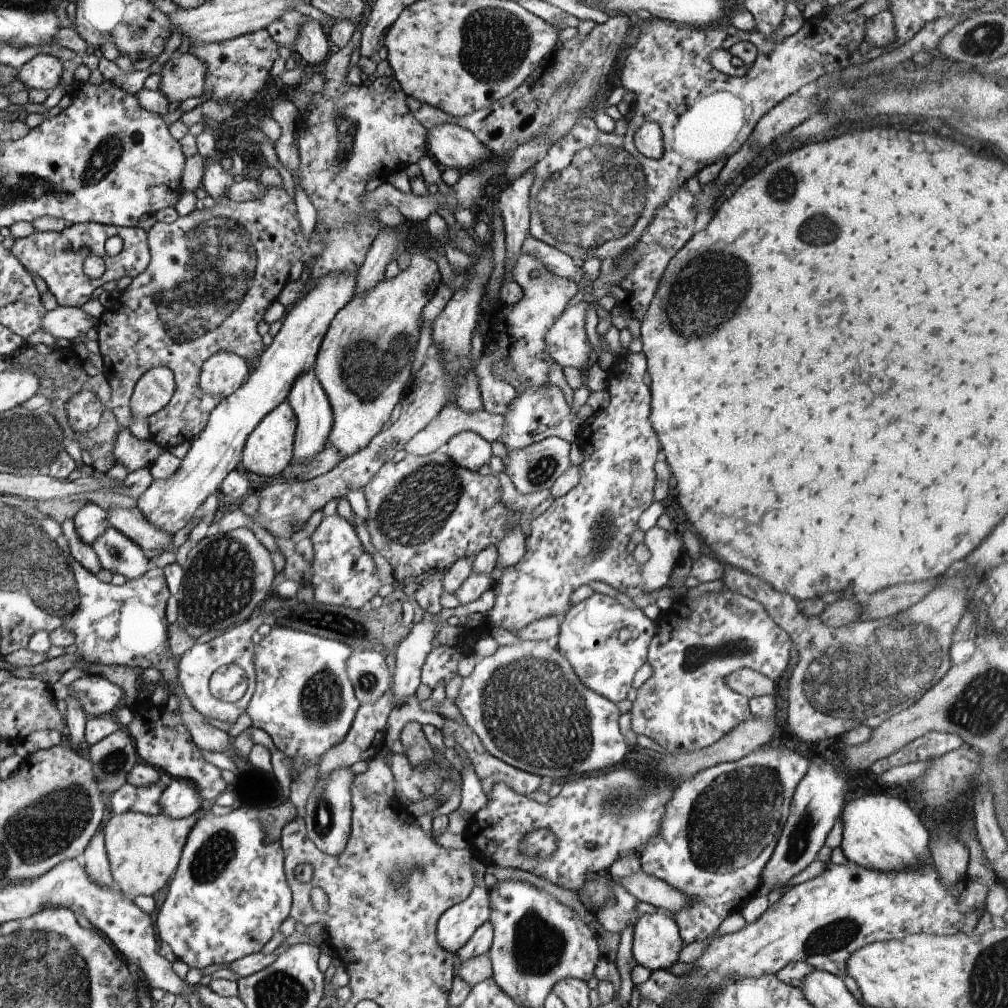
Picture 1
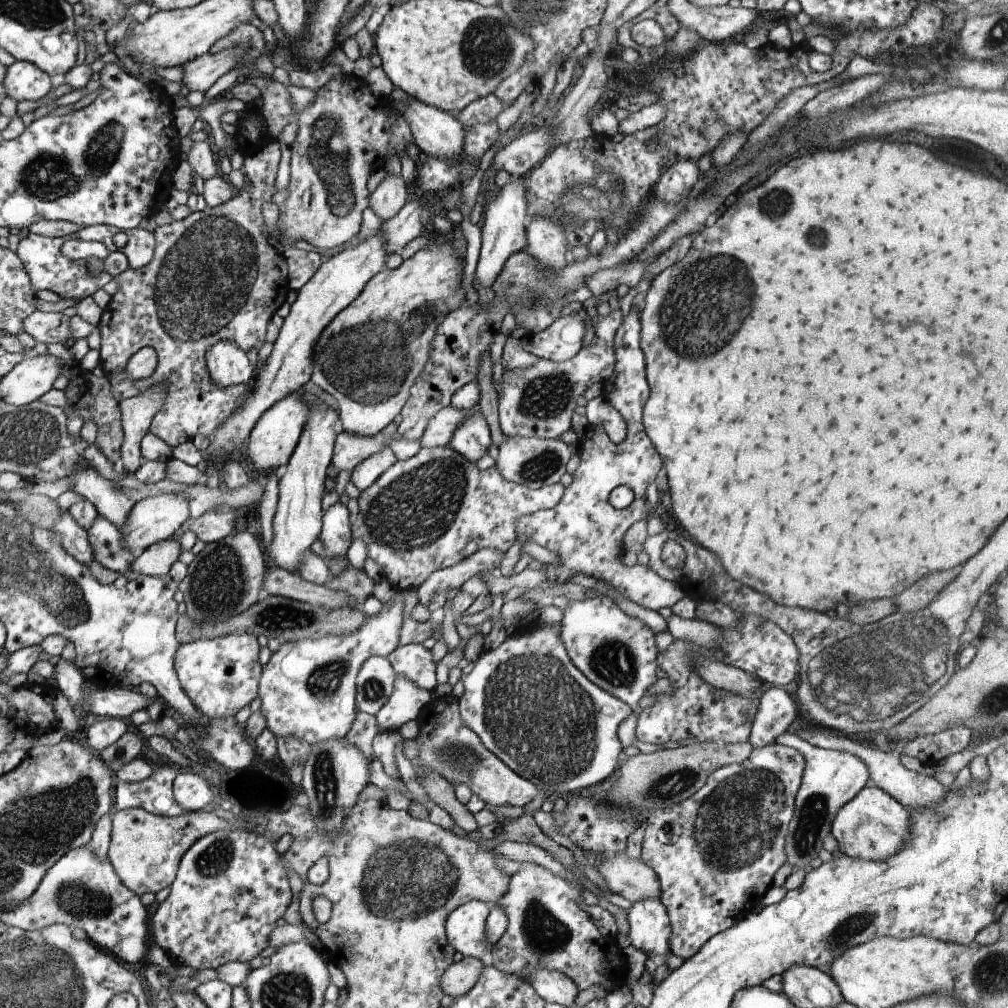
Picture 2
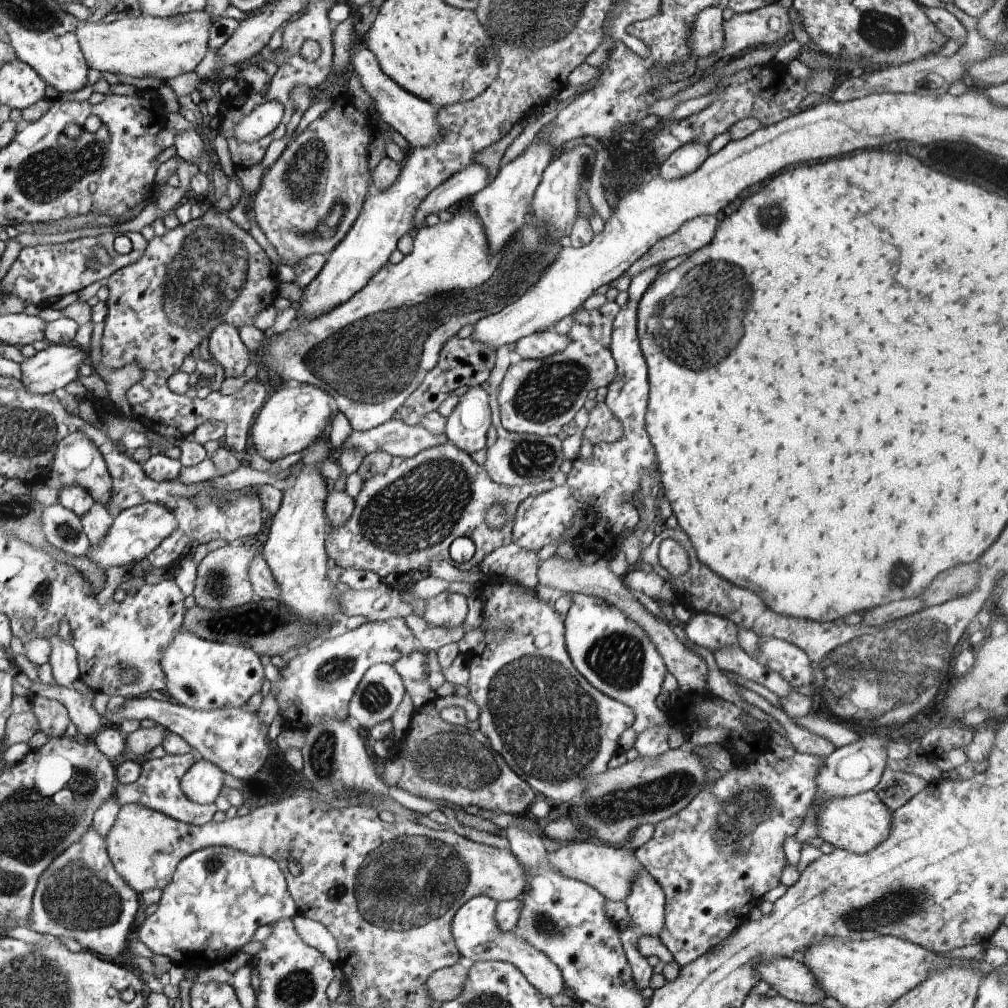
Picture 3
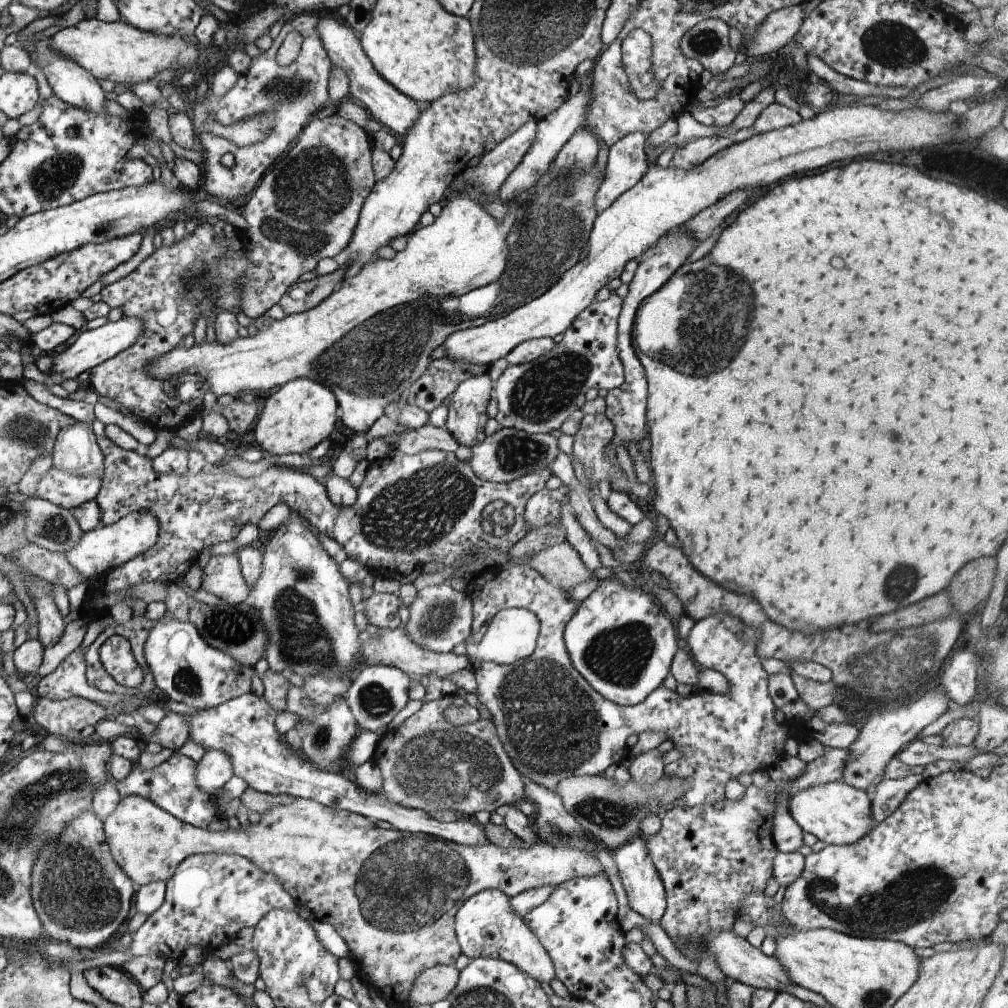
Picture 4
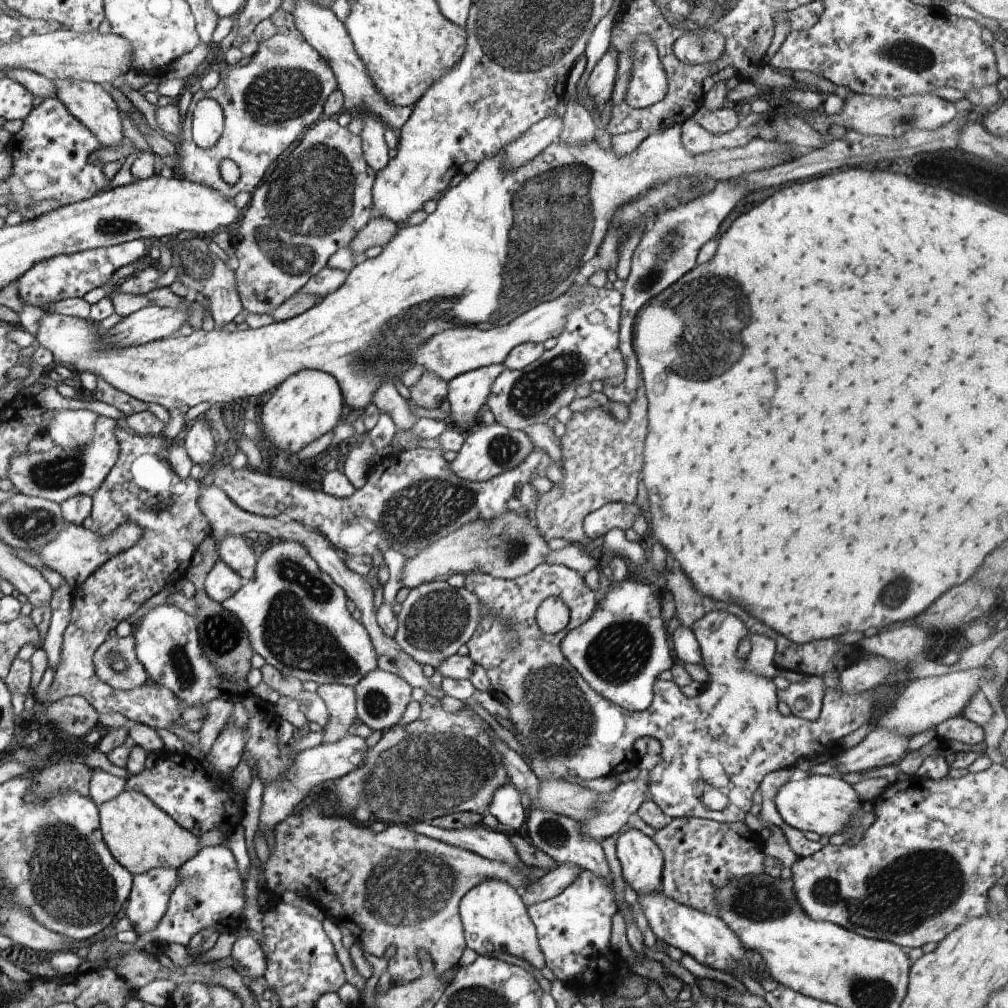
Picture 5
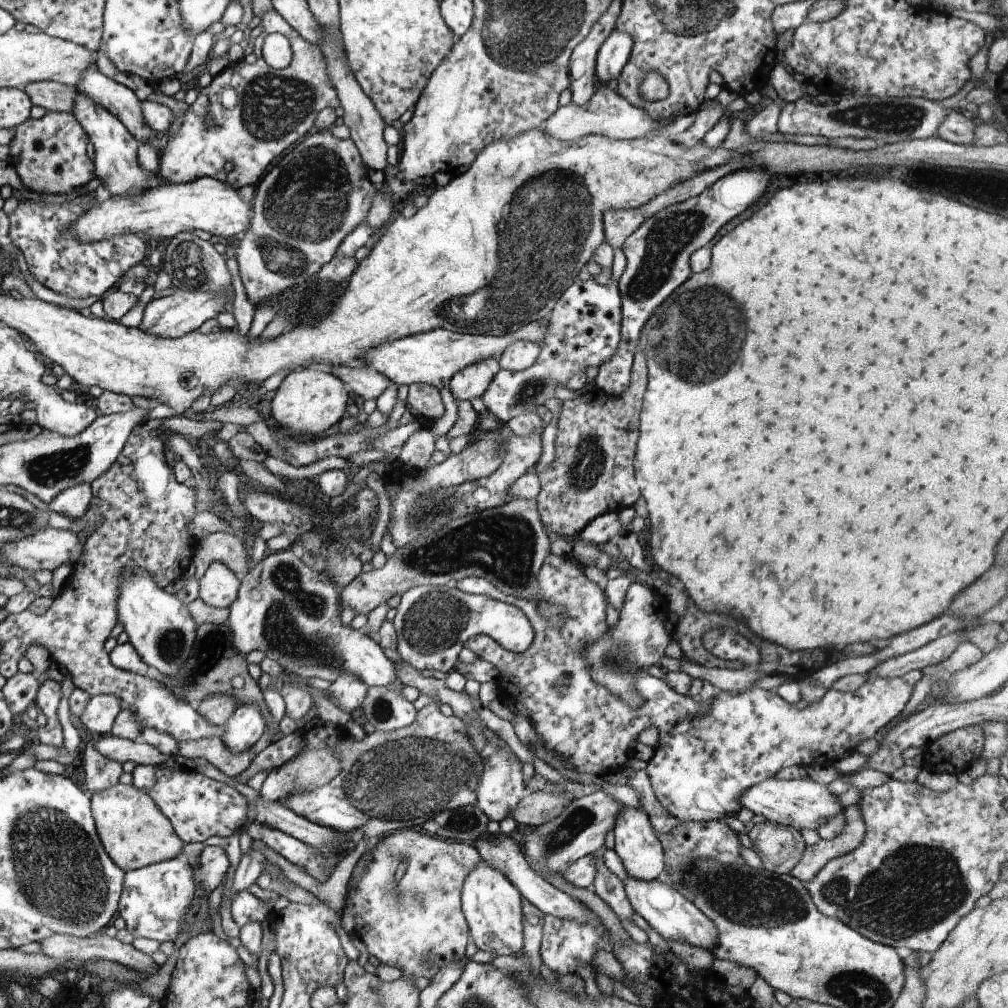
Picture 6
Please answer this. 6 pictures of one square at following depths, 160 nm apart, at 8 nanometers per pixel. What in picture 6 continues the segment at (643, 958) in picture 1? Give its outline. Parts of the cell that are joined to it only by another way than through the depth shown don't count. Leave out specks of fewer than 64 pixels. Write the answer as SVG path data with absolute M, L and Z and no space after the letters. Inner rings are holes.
M623 806L613 832L615 836L613 850L622 860L628 876L646 882L662 878L666 870L665 850L657 838L657 832L652 826L648 815L640 807L635 809L634 807L624 808Z

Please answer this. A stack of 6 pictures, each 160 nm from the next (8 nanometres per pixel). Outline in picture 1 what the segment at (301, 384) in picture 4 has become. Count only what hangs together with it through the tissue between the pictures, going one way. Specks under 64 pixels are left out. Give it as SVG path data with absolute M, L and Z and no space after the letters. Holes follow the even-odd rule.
M282 402L256 426L242 452L242 466L260 476L278 476L292 463L297 417L290 402Z

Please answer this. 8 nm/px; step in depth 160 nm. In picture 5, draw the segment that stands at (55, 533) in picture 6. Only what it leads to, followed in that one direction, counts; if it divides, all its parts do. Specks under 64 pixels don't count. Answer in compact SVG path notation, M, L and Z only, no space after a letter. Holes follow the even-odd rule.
M134 522L118 526L118 530L114 530L112 534L106 534L106 536L94 534L94 531L90 530L87 525L68 523L68 526L62 528L52 542L42 548L32 549L32 552L36 552L42 558L42 562L46 564L48 569L62 575L66 583L73 589L76 586L80 587L86 578L101 569L106 562L110 561L110 558L132 548L140 538L142 538L142 527Z

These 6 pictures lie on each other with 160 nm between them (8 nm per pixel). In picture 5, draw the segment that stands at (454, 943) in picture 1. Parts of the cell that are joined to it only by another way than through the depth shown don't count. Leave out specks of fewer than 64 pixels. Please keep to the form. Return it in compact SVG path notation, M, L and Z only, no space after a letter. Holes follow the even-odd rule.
M484 880L459 903L459 914L464 926L466 947L478 955L498 955L500 952L523 959L538 969L546 967L544 956L538 946L536 926L532 923L521 891L502 880Z

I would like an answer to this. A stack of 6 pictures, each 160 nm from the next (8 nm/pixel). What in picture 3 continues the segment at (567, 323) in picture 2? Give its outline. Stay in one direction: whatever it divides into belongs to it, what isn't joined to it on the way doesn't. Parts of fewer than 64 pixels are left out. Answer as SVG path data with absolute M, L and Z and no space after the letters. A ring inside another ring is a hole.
M554 330L536 332L518 340L514 352L522 359L539 360L562 352L568 346L568 336Z

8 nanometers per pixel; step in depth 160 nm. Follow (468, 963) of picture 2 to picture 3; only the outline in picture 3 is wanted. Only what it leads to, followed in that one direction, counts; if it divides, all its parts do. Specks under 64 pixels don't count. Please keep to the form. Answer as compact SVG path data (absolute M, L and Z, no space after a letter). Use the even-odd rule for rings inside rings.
M459 963L436 970L426 980L428 997L433 1001L450 1002L462 992L466 978L468 978L468 969Z

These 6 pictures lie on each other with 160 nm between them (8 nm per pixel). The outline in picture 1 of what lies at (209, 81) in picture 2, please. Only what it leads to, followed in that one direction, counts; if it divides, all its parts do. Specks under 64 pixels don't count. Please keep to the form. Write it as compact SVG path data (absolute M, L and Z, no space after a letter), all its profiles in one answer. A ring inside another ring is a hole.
M190 53L173 57L164 64L160 80L162 92L171 102L183 103L188 98L203 96L206 64Z

